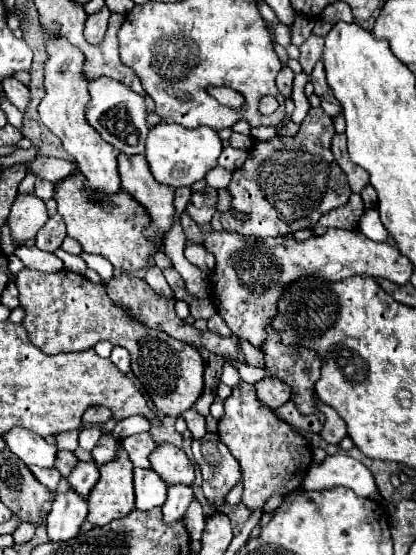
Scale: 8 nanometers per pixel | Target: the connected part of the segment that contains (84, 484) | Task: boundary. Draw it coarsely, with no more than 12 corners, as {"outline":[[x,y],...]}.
{"outline":[[77,461],[69,483],[83,497],[99,481],[95,461]]}

